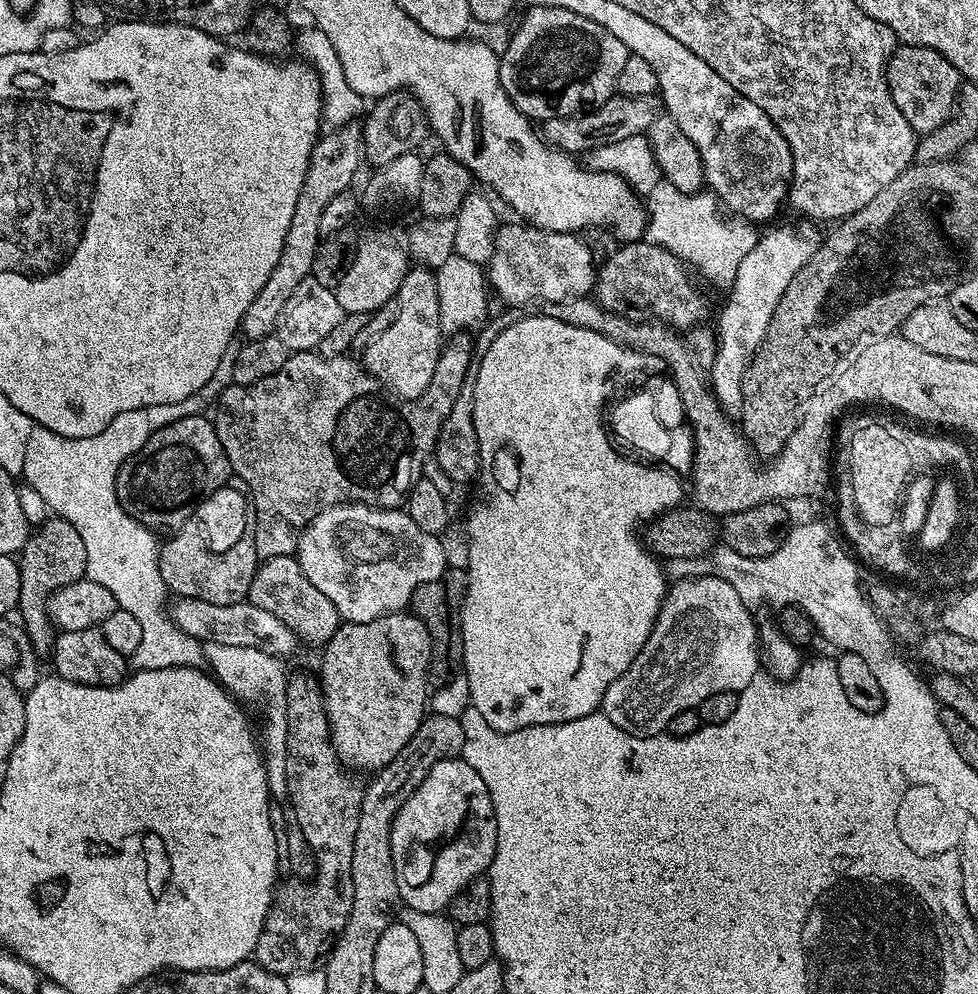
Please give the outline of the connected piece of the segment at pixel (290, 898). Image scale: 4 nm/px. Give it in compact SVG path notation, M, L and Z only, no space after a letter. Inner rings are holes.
M294 670L287 673L286 682L286 718L289 722L289 733L286 734L286 782L288 783L288 800L290 805L297 811L298 826L302 828L306 834L306 841L312 844L313 854L316 860L316 872L314 879L311 882L305 882L300 878L289 878L284 884L281 883L275 889L272 897L272 904L268 907L266 914L266 922L262 934L256 943L256 950L254 953L255 963L261 964L266 970L270 970L274 974L282 977L293 976L299 972L306 970L314 970L321 967L327 961L329 952L332 951L336 940L342 934L342 930L346 926L346 922L350 918L350 906L354 902L354 882L352 881L352 863L354 862L354 834L358 834L358 814L362 806L362 798L364 797L364 788L355 780L353 773L344 767L344 763L338 758L338 754L332 745L332 735L330 734L330 725L328 725L328 715L326 714L326 706L324 705L324 691L320 688L319 679L315 675L312 676L308 672L294 672Z

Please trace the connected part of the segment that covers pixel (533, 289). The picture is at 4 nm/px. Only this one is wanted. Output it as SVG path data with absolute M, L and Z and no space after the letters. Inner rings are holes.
M515 222L499 229L492 245L492 256L486 265L486 279L491 291L496 292L508 306L530 304L546 300L570 300L574 296L588 296L593 291L598 271L597 261L592 261L592 252L580 241L579 235L570 232L547 232L533 228L524 222Z

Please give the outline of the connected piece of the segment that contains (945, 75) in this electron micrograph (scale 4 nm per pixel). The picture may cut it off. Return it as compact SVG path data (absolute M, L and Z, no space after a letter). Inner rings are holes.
M917 44L897 47L888 59L884 77L890 90L890 98L894 98L894 106L902 110L902 118L910 122L917 134L938 130L938 126L952 119L962 77L950 61L942 58L942 54Z

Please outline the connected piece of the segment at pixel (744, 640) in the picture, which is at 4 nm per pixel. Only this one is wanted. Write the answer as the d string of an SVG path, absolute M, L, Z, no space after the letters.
M690 576L686 580L675 581L667 589L664 603L660 605L660 613L656 616L656 625L652 627L652 632L646 638L638 658L634 658L634 662L630 662L630 666L606 690L602 705L604 715L610 718L610 722L614 722L614 726L618 726L635 736L659 736L667 729L670 718L674 718L674 714L699 709L700 703L706 698L710 698L710 694L722 694L723 692L739 694L762 668L762 653L758 647L758 624L757 621L752 621L752 616L748 612L751 612L749 605L745 604L743 598L738 594L738 590L734 590L734 586L730 586L730 582L726 582L722 578L717 576Z

